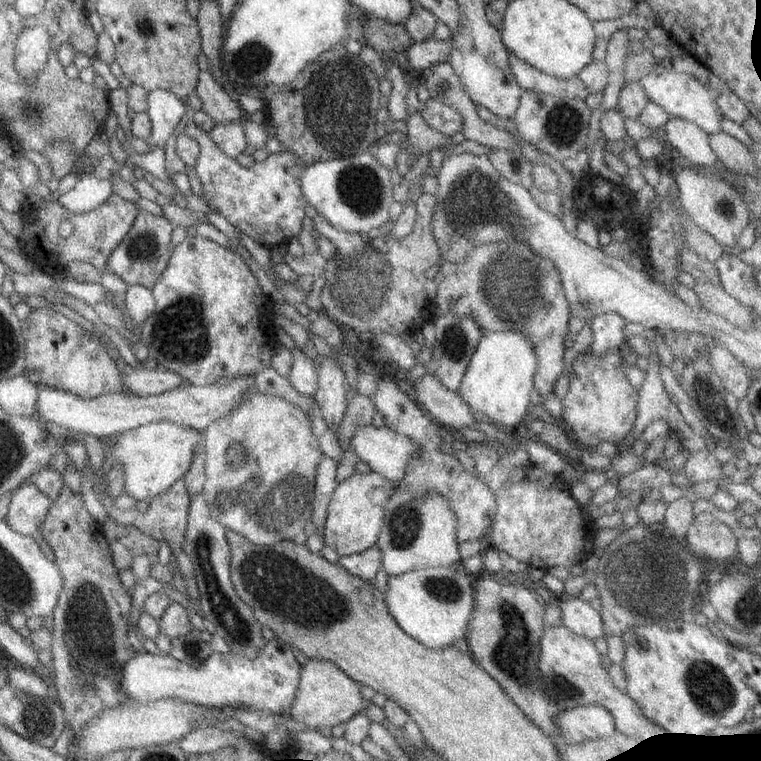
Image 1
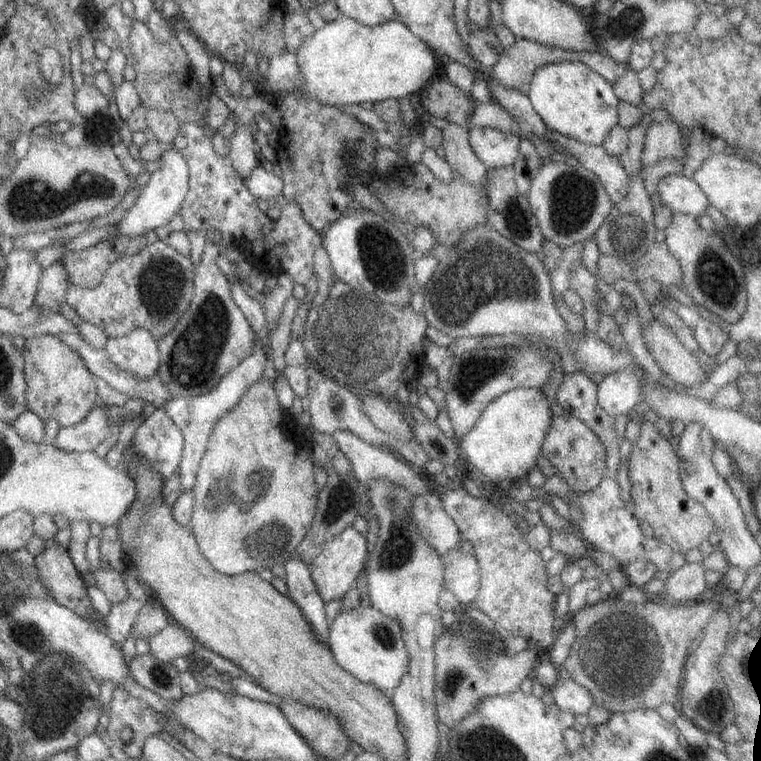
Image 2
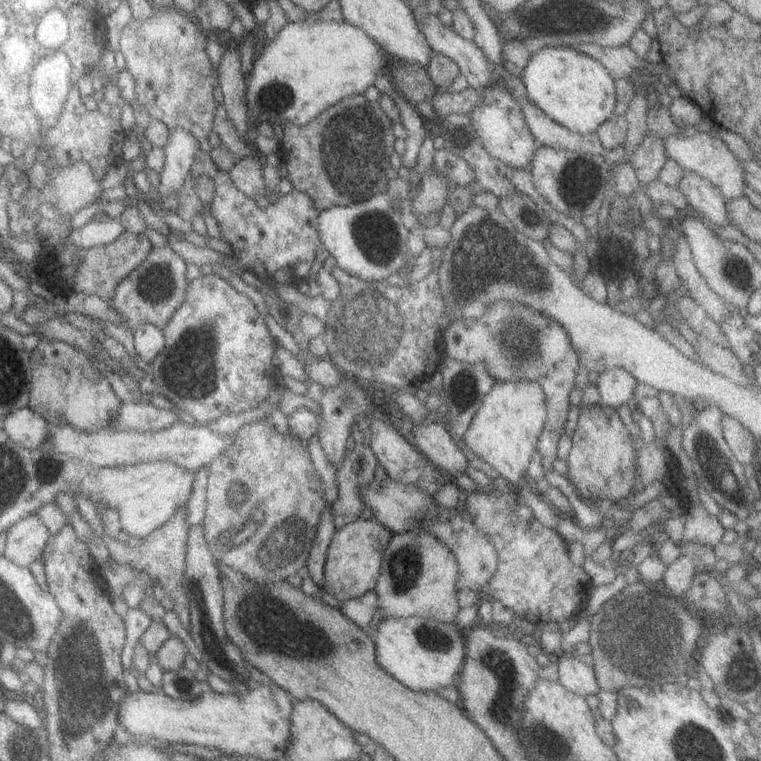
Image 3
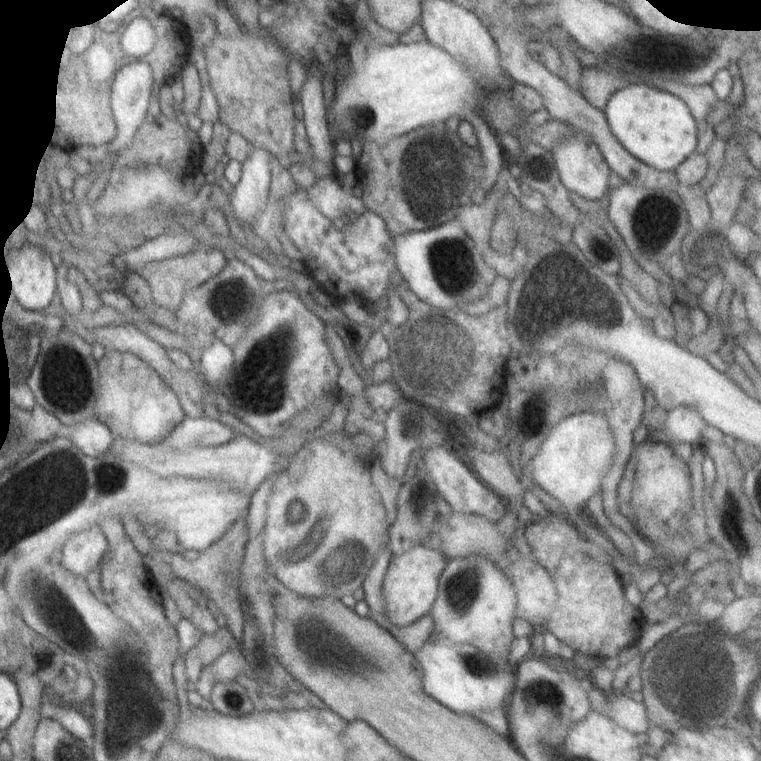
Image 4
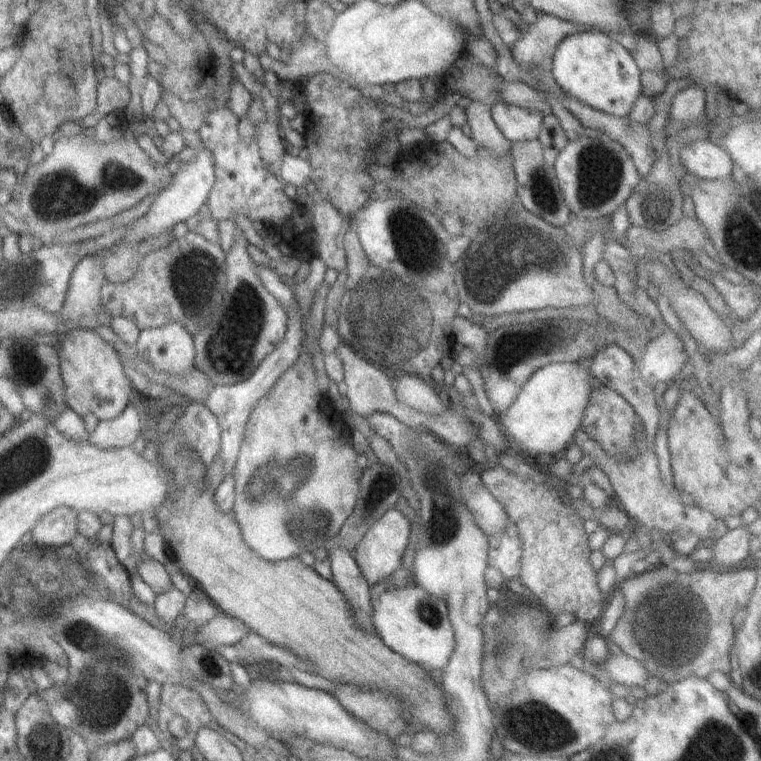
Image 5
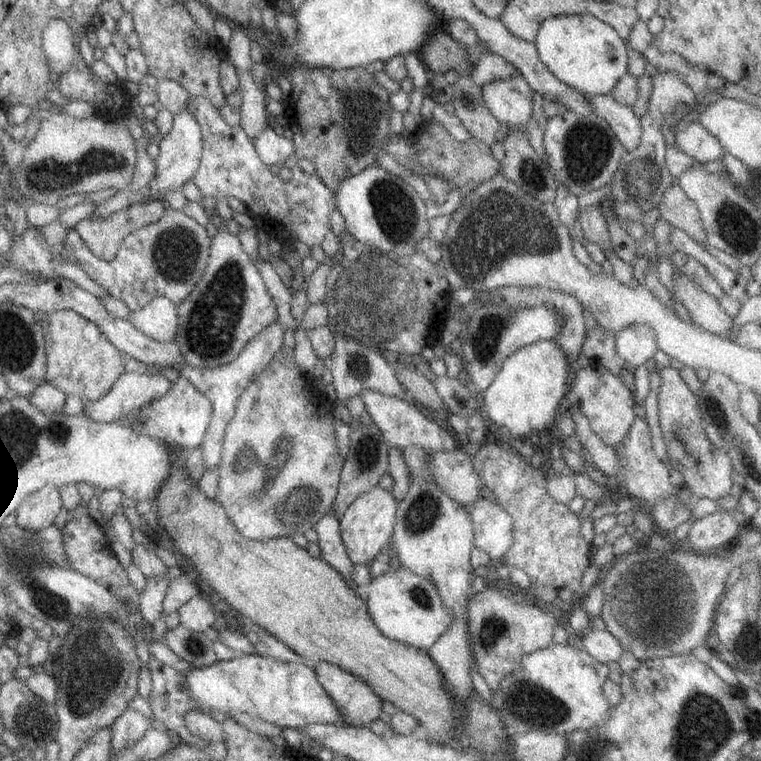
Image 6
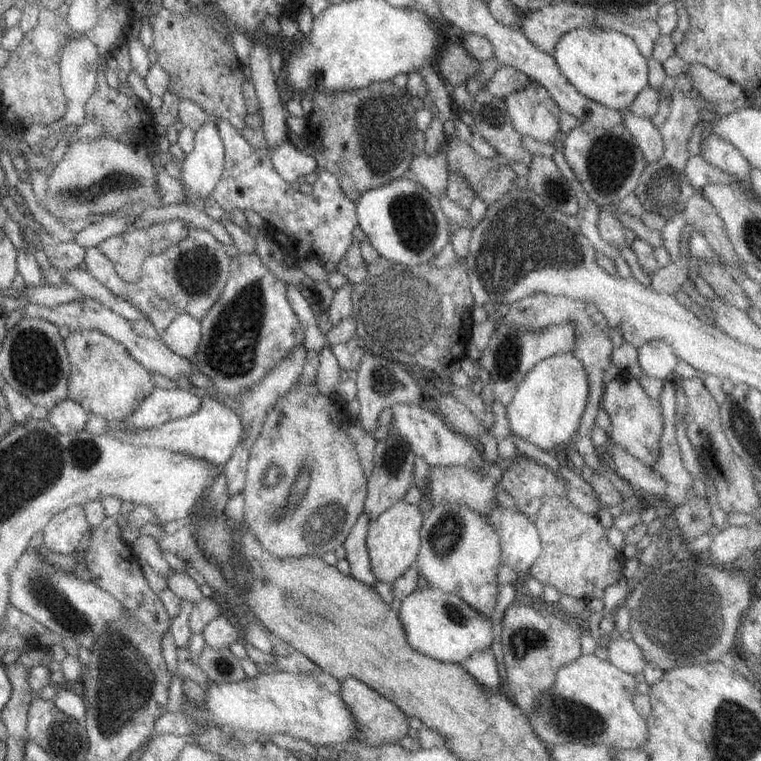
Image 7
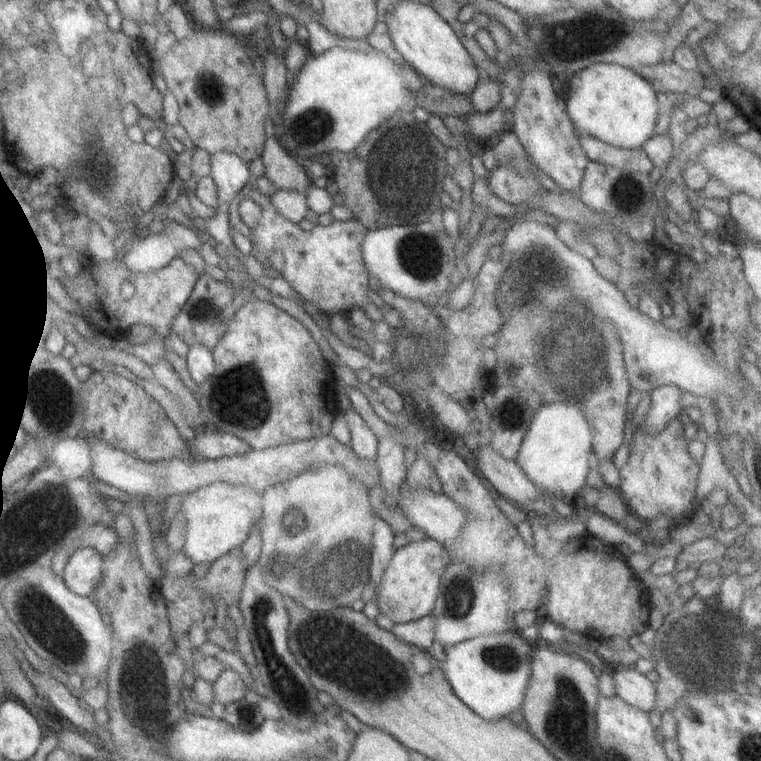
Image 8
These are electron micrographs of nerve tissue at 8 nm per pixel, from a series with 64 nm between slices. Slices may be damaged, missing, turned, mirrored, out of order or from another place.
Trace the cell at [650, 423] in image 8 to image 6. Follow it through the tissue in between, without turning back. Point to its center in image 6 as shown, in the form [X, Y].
[634, 344]

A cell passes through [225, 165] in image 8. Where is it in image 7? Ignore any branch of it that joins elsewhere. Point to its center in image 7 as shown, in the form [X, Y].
[200, 173]

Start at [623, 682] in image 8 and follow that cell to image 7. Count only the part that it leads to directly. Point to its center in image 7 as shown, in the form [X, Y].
[623, 654]

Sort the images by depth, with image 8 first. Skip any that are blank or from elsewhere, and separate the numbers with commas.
8, 1, 3, 4, 7, 6, 2, 5

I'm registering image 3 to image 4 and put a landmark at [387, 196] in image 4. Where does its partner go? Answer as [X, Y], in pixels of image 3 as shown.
[311, 174]

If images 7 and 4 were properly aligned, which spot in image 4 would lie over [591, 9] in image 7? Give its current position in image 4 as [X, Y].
[646, 69]

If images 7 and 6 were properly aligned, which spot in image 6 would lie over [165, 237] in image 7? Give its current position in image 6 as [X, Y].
[141, 218]

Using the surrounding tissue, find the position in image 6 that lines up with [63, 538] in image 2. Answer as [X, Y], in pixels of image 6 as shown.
[93, 511]

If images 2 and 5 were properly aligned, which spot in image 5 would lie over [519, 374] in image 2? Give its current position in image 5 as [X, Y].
[554, 348]

